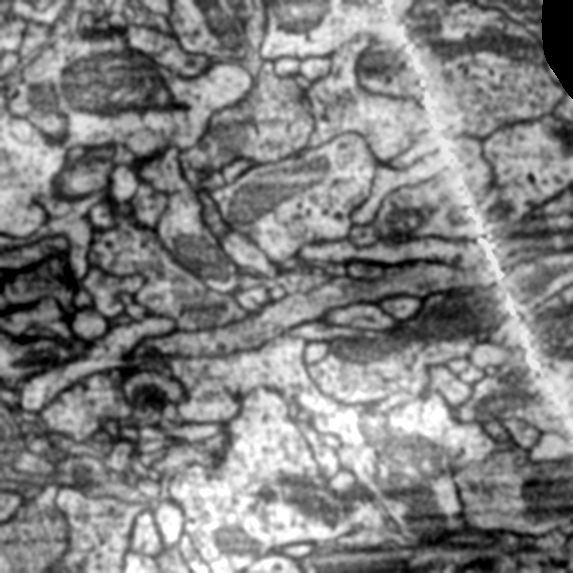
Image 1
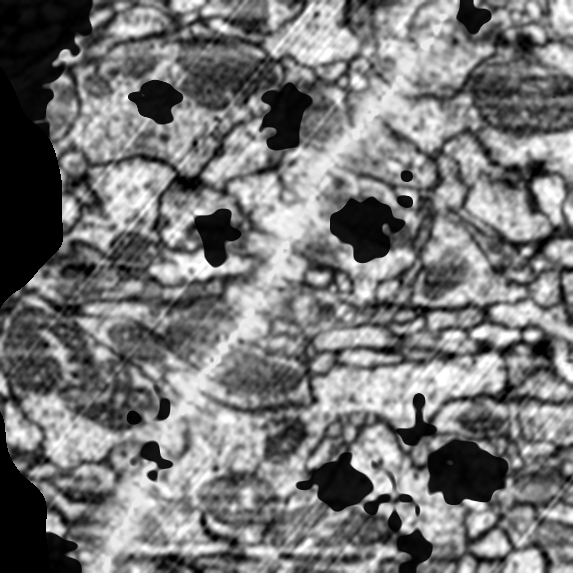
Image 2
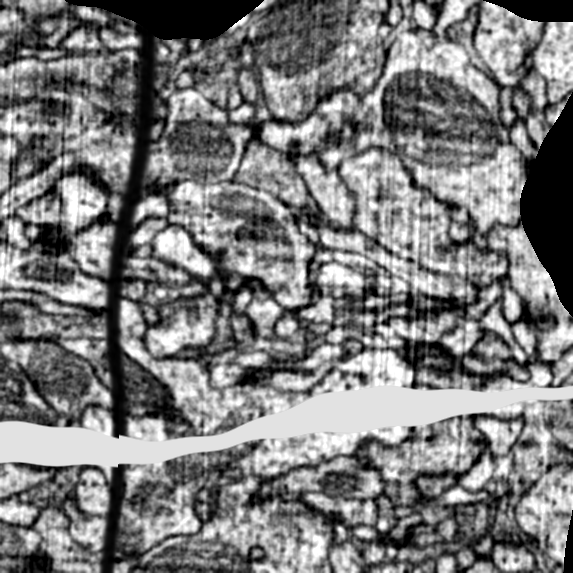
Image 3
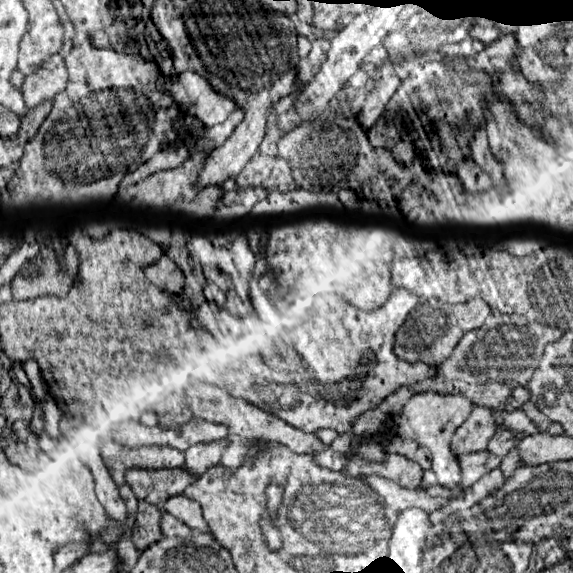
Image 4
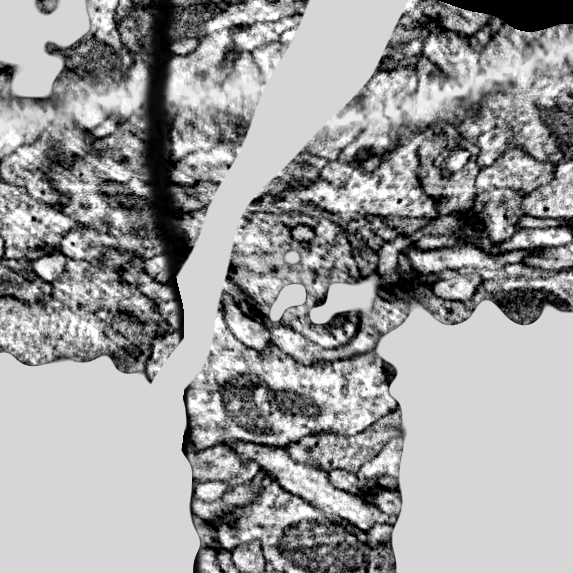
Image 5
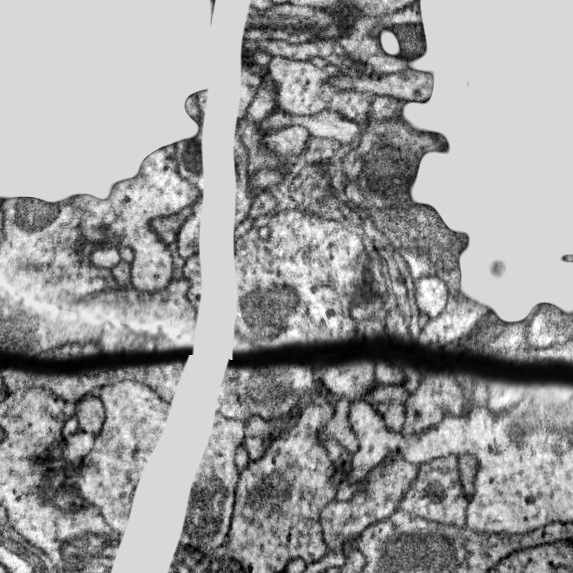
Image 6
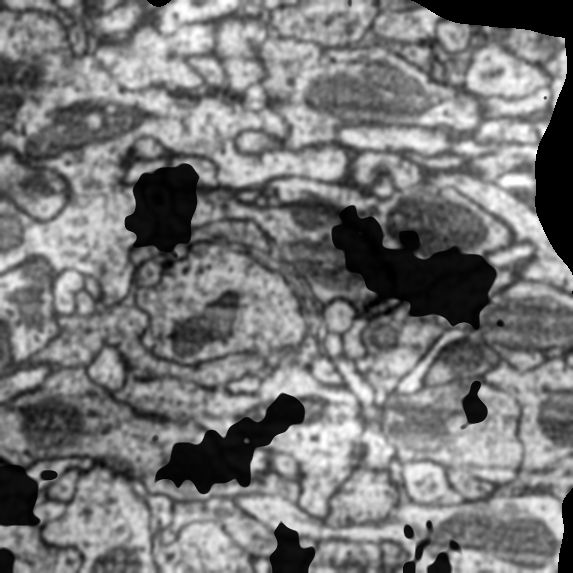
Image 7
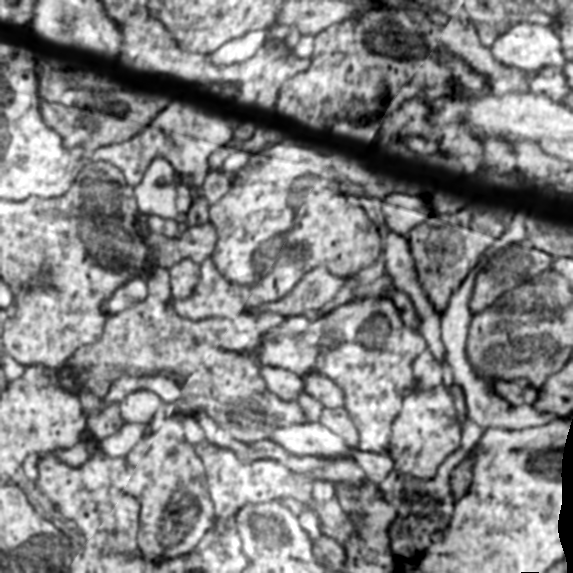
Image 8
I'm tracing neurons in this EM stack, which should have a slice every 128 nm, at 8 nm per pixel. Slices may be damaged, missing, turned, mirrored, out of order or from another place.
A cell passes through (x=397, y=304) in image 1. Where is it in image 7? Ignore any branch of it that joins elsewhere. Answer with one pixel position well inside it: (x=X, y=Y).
(x=215, y=303)

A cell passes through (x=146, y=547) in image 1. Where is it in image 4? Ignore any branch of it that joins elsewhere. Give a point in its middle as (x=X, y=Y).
(x=190, y=513)

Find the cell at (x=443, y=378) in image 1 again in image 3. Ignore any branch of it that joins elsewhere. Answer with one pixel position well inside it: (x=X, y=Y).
(x=93, y=498)

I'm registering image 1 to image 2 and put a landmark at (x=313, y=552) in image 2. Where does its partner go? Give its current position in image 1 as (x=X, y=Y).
(x=337, y=524)

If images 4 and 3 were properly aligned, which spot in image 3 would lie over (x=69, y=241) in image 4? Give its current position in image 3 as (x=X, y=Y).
(x=471, y=326)

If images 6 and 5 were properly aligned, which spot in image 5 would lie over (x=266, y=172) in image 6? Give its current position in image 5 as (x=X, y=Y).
(x=310, y=173)

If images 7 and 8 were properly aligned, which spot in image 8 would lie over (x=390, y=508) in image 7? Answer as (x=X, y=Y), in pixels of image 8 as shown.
(x=449, y=442)

